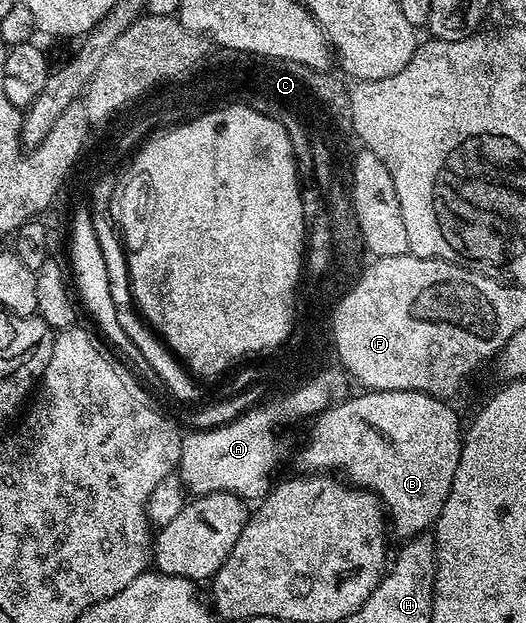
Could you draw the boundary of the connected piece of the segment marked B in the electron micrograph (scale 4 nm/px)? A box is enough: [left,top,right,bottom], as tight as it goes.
[301,390,463,537]

